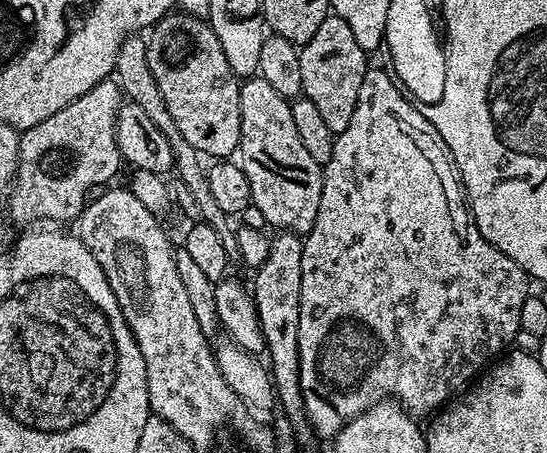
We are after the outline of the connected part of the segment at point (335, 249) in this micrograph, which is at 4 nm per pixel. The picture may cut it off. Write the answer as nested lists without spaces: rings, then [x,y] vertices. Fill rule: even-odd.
[[[366,69],[363,86],[359,86],[359,102],[355,106],[355,114],[351,114],[351,126],[336,133],[331,162],[323,165],[323,194],[319,198],[319,214],[315,214],[315,226],[311,226],[311,230],[303,236],[299,382],[309,424],[318,437],[336,437],[345,421],[372,408],[378,400],[395,397],[397,403],[410,414],[436,413],[450,397],[460,393],[490,361],[500,357],[514,343],[517,332],[521,330],[520,314],[523,302],[531,294],[531,281],[525,271],[515,262],[511,262],[507,254],[491,246],[491,242],[487,242],[483,234],[479,234],[477,224],[473,221],[473,213],[469,210],[465,190],[461,187],[461,178],[443,138],[439,138],[439,130],[435,130],[435,126],[431,126],[431,122],[423,118],[420,107],[402,91],[398,81],[386,72]]]

